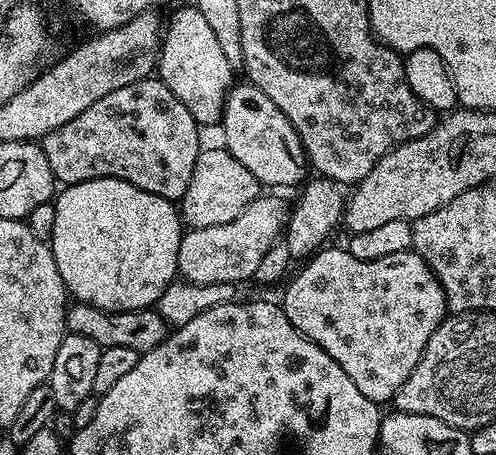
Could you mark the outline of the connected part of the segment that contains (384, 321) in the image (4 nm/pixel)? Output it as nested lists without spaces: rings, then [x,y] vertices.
[[[331,248],[320,249],[295,278],[292,276],[286,282],[287,290],[281,298],[285,315],[301,335],[317,343],[317,347],[321,347],[321,351],[325,351],[325,355],[353,379],[357,391],[361,391],[365,399],[376,403],[394,402],[397,391],[401,391],[401,383],[413,375],[413,367],[417,367],[433,331],[437,331],[444,317],[448,316],[447,296],[429,263],[425,263],[412,248],[381,259],[353,259],[346,248]]]

